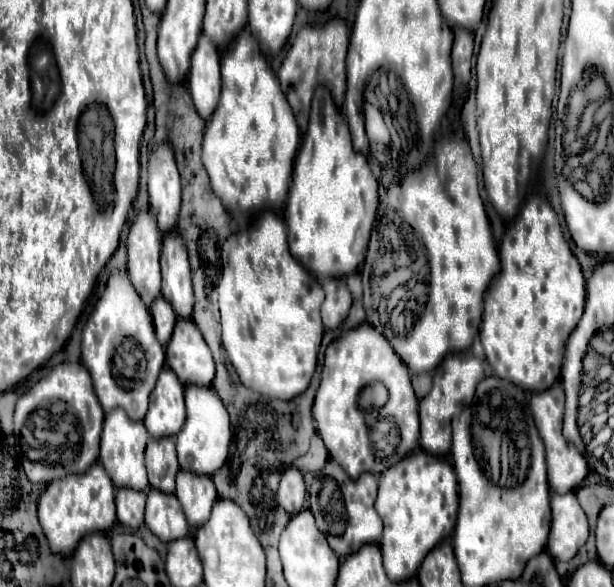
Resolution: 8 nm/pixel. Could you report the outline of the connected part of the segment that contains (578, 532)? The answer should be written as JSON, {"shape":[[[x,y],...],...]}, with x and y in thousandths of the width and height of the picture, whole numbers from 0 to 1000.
{"shape":[[[936,836],[920,843],[897,840],[901,894],[891,922],[891,939],[901,952],[927,956],[940,945],[943,932],[953,928],[959,915],[956,881],[936,847]]]}

